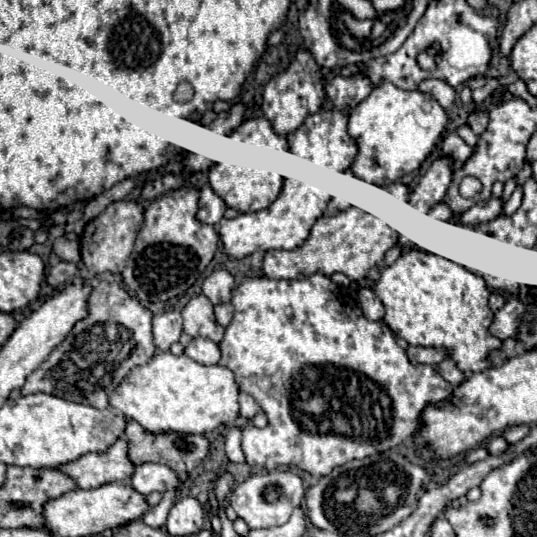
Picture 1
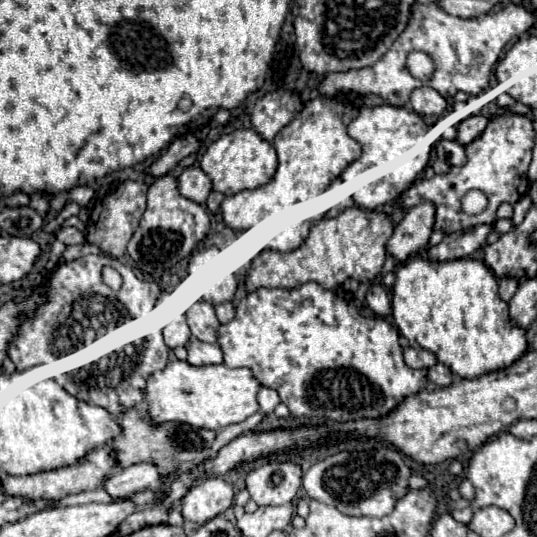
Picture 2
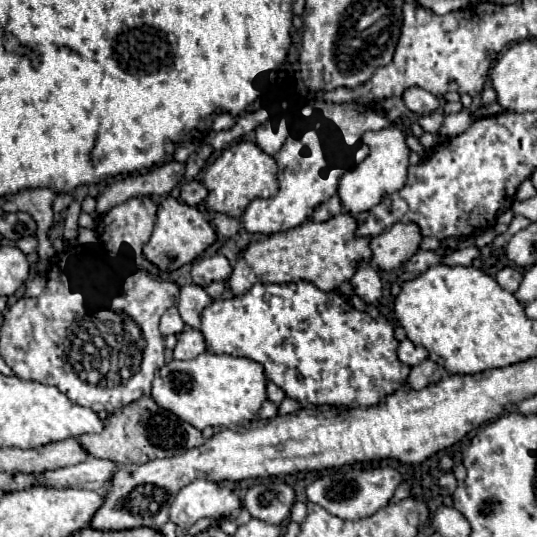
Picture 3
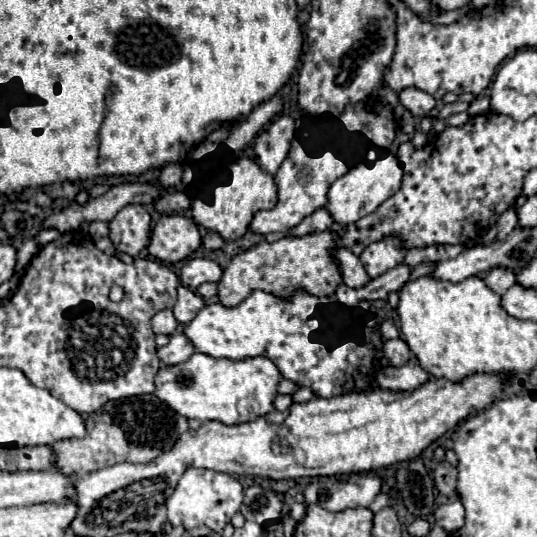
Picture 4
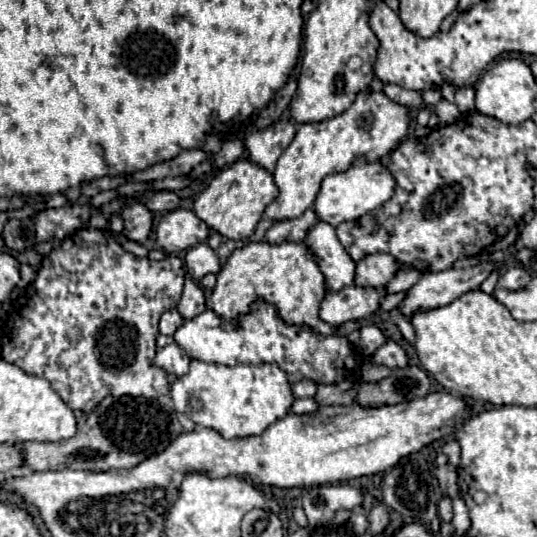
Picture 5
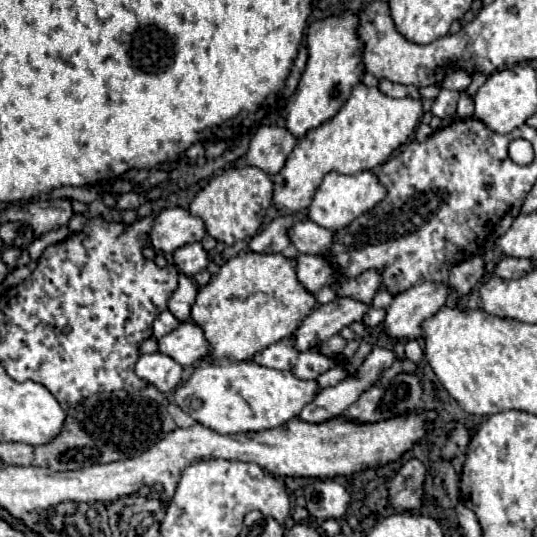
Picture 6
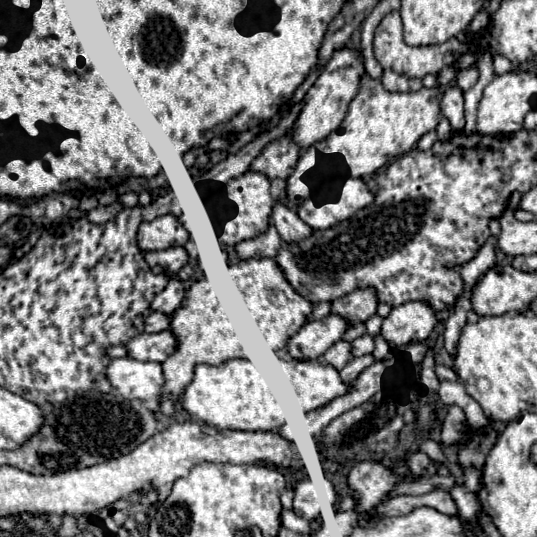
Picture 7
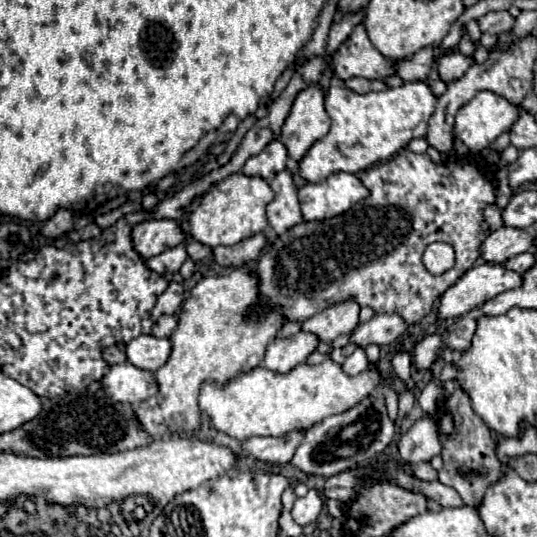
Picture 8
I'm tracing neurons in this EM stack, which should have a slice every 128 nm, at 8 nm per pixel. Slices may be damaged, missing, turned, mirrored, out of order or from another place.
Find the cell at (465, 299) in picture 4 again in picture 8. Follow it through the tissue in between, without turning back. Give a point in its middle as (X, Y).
(527, 361)

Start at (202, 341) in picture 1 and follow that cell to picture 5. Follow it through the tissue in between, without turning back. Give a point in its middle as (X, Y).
(173, 359)

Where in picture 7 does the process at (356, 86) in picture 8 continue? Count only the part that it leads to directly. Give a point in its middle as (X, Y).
(394, 83)

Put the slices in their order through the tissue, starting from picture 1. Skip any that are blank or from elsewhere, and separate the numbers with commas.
1, 2, 3, 4, 5, 6, 7, 8

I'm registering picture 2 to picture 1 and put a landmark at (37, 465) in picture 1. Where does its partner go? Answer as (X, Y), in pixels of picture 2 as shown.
(39, 480)

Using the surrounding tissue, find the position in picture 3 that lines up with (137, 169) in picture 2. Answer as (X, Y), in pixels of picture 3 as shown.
(142, 178)

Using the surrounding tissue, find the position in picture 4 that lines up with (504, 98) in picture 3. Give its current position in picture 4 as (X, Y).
(508, 99)

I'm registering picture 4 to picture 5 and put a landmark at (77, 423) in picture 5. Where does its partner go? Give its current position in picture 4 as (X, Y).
(74, 423)

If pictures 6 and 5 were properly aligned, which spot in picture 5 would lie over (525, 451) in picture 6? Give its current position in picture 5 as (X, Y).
(524, 442)

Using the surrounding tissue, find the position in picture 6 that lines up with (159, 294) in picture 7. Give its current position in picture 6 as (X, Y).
(170, 295)

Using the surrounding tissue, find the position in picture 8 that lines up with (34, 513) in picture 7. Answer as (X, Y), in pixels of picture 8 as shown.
(41, 495)

